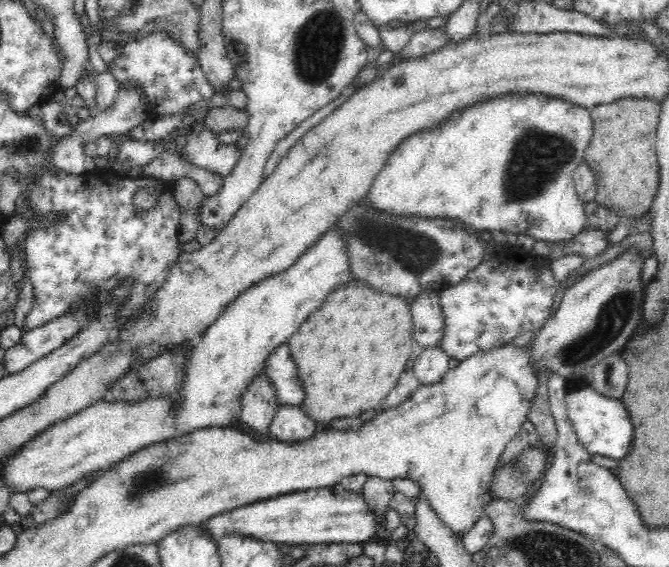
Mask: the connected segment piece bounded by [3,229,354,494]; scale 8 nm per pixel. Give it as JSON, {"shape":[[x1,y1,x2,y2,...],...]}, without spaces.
{"shape":[[331,229,325,232,290,268,284,269,284,272,276,273,276,276,270,276,266,280,260,280,258,284,252,284,248,290,244,290,240,296,236,297,236,300,232,300,230,304,224,309,224,312,203,332,203,335,196,341,193,341,193,347,189,350,187,357,185,358,183,366,184,376,181,382,179,391,175,392,175,397,146,397,140,402,112,402,110,400,97,401,94,405,89,405,89,408,84,408,84,411,80,411,75,416,69,417,67,420,51,425,44,432,34,436,29,442,26,442,20,451,16,452,14,456,8,456,8,460,3,463,3,476,5,476,5,484,12,489,12,494,25,494,26,491,31,491,33,488,46,488,50,492,56,489,63,489,67,486,71,486,74,483,82,480,86,476,90,476,92,472,104,471,114,467,121,460,128,458,131,454,147,448,154,443,165,442,175,437,181,437,187,433,209,428,209,427,230,427,231,424,235,424,239,420,241,414,241,401,243,394,246,392,248,385,253,381,256,375,259,375,264,371,264,364,266,358,274,352,275,348,278,348,281,344,287,342,287,340,298,330,298,327,314,312,320,305,327,299,327,296,338,286,343,285,350,279,354,279,349,271,349,260,347,252,345,251,347,246,343,239,343,234,339,234,339,230]]}

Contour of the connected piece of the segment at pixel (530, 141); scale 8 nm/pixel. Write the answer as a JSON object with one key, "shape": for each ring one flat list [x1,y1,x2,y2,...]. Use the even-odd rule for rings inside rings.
{"shape":[[506,93,491,99,482,99,475,102,471,107,464,107,454,111,443,123,407,136,392,152,375,176,374,182,368,191,364,204,369,204,376,211,392,213,394,215,420,216,426,218,458,218,468,226,474,226,480,231,500,230,510,234,528,235,536,240,544,242,570,242,574,236,578,236,586,226,585,204,578,197,576,187,572,182,572,176,576,168,584,161,584,154,590,139,592,138,592,119,590,119,589,108,578,106,574,103,548,97,538,93]]}

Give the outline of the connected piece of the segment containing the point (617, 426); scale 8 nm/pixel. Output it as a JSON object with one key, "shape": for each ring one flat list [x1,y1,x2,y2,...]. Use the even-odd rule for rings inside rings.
{"shape":[[583,375,566,381,568,394,565,402,574,432,576,432,579,442,591,455,600,454,600,456,620,461,624,456,628,456,633,444,633,427,628,410,621,400,612,400,584,382,585,376]]}

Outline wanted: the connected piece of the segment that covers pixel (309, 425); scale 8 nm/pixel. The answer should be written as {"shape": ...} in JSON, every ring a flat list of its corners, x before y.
{"shape":[[278,405,270,423,269,437,285,444,300,444,316,436,316,424,301,406]]}

